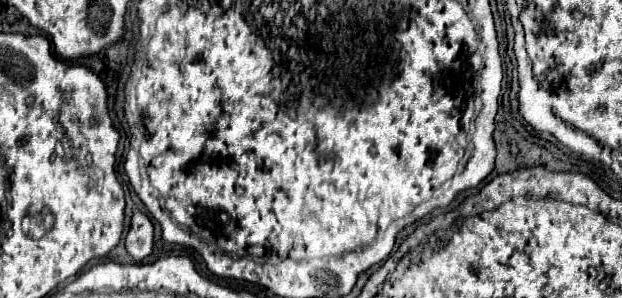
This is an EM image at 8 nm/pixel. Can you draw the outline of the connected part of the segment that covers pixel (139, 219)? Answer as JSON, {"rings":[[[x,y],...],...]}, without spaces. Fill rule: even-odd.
{"rings":[[[135,212],[131,218],[131,228],[127,232],[127,252],[135,260],[143,260],[153,250],[153,222],[143,214]]]}

